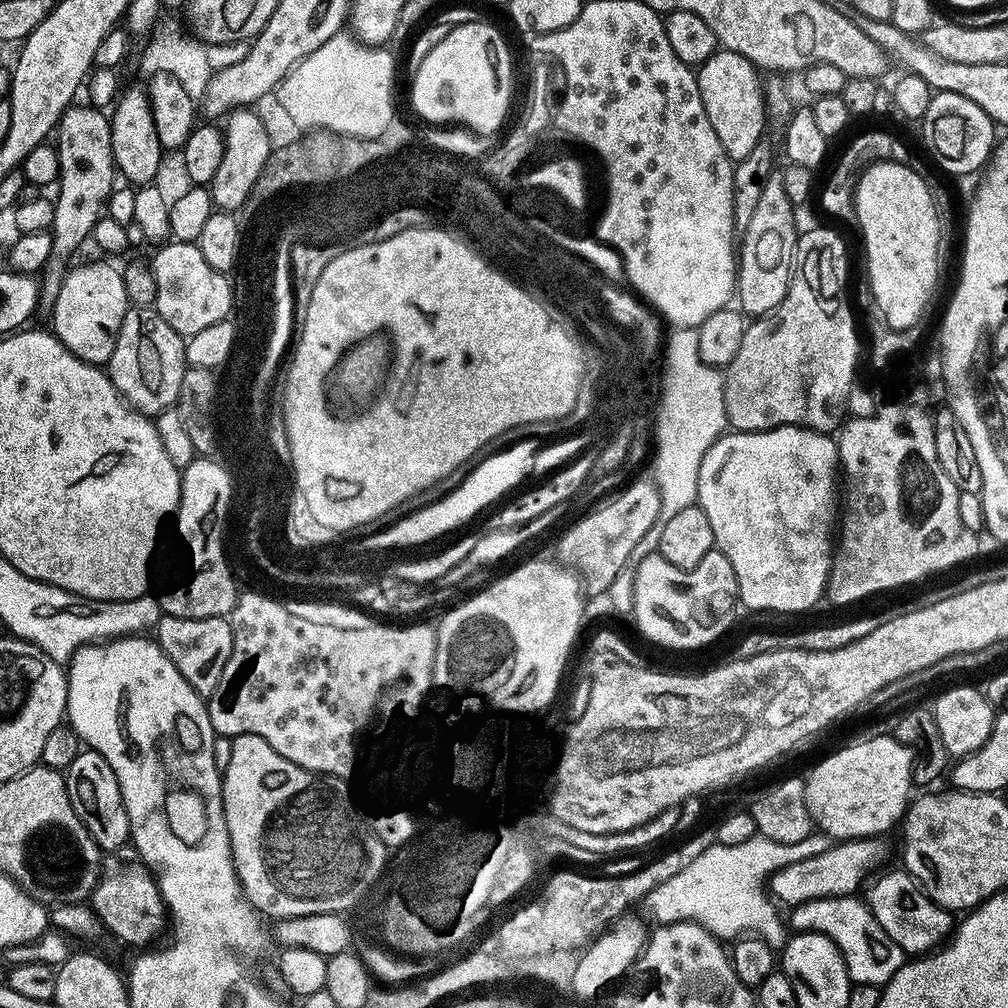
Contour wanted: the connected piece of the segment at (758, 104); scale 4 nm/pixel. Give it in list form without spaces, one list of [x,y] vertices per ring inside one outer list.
[[[717,50],[706,63],[699,65],[695,75],[706,115],[710,126],[714,126],[714,134],[718,134],[718,142],[722,142],[722,150],[734,162],[746,158],[765,135],[765,85],[761,73],[742,54]]]

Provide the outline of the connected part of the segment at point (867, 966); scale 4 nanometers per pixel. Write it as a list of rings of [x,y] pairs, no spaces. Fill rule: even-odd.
[[[859,895],[829,896],[827,900],[806,900],[791,909],[791,927],[796,932],[824,932],[840,947],[844,965],[848,967],[848,978],[853,985],[871,984],[883,986],[892,979],[905,963],[904,953],[895,942],[878,926],[872,909]]]

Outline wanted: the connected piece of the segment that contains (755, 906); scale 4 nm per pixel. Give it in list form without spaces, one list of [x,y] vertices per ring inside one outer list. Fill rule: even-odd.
[[[814,830],[802,843],[796,844],[774,842],[759,834],[738,846],[716,843],[672,878],[655,883],[645,896],[644,906],[652,912],[656,922],[672,924],[676,920],[693,920],[714,933],[717,939],[734,940],[752,933],[776,948],[785,943],[788,930],[780,918],[779,907],[766,892],[764,894],[758,889],[759,886],[765,885],[777,870],[825,853],[833,843],[831,836],[819,830]]]

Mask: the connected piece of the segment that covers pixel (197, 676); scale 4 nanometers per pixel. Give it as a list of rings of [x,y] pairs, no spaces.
[[[161,615],[154,625],[154,639],[156,645],[174,662],[178,674],[190,682],[190,686],[199,696],[209,697],[218,684],[226,662],[230,660],[232,649],[232,622],[228,616],[206,618],[178,618],[177,616]]]

